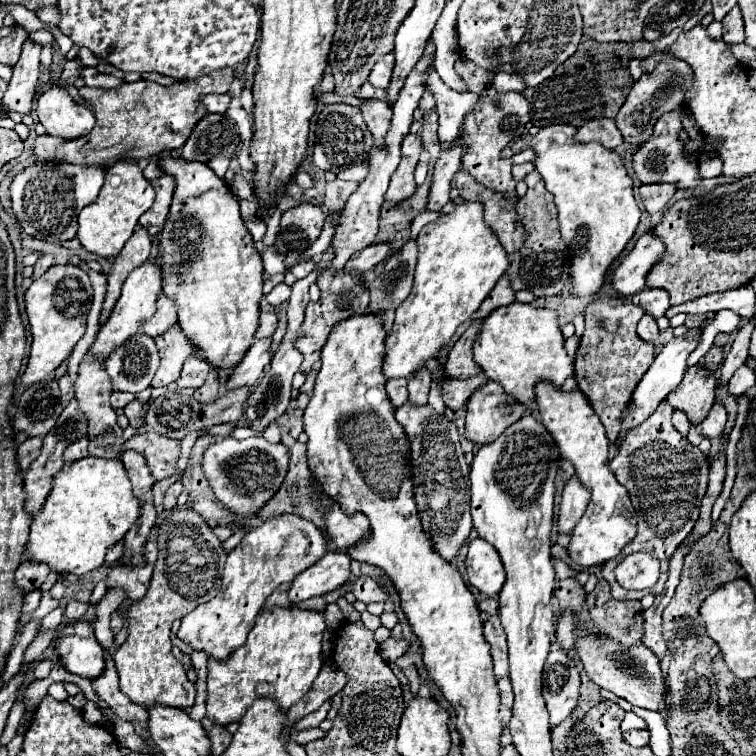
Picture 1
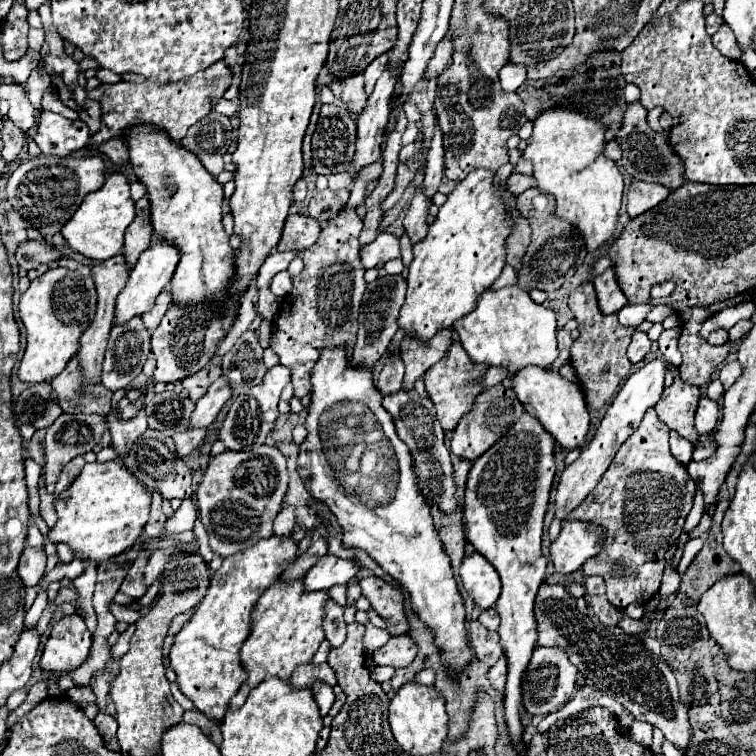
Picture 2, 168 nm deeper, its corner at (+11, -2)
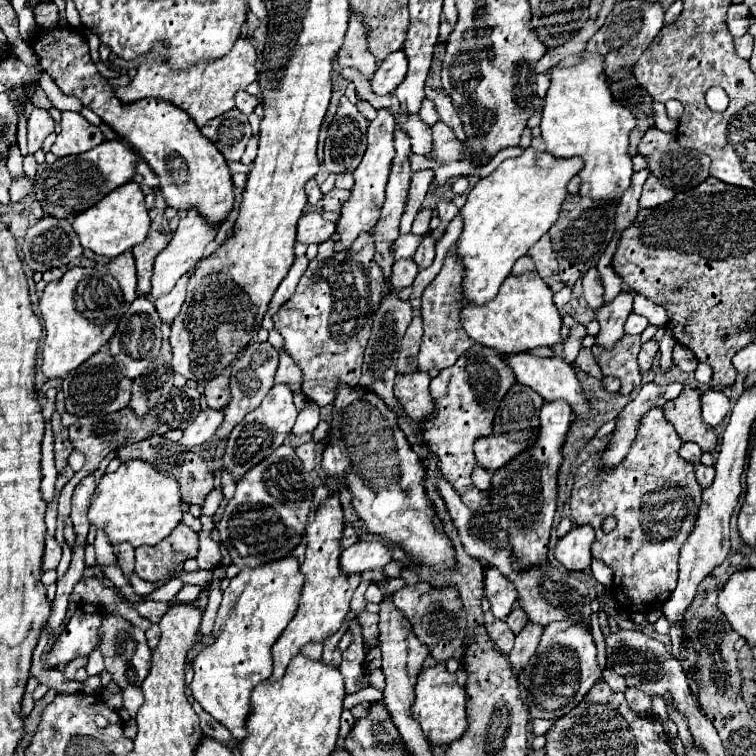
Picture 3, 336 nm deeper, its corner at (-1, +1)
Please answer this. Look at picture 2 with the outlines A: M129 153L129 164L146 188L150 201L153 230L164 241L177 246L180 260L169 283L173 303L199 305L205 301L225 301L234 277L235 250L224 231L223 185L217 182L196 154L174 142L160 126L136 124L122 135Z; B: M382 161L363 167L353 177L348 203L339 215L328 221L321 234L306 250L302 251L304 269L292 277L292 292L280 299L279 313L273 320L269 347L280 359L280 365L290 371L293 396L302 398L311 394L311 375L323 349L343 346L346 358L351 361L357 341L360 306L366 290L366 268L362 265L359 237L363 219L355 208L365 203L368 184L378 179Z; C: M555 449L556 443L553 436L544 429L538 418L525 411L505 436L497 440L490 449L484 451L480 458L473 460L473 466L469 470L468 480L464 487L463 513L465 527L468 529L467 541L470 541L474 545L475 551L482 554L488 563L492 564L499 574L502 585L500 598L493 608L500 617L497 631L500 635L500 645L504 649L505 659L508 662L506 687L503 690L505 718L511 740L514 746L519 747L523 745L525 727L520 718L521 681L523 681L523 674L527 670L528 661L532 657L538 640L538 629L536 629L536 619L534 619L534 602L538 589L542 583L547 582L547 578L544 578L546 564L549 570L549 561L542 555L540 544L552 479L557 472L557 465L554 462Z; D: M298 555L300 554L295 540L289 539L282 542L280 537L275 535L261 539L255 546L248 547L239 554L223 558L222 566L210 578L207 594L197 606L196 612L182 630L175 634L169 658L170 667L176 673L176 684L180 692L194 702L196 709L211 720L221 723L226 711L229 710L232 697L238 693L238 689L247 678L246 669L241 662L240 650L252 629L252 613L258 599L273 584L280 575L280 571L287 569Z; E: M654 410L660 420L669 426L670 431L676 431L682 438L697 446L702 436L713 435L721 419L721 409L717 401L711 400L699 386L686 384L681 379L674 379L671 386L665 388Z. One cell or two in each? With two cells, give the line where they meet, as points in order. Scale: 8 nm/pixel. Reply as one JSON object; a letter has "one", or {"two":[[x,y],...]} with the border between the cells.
{"A":"one","B":"one","C":"one","D":"one","E":{"two":[[703,393],[698,398],[694,413],[694,429],[701,436]]}}

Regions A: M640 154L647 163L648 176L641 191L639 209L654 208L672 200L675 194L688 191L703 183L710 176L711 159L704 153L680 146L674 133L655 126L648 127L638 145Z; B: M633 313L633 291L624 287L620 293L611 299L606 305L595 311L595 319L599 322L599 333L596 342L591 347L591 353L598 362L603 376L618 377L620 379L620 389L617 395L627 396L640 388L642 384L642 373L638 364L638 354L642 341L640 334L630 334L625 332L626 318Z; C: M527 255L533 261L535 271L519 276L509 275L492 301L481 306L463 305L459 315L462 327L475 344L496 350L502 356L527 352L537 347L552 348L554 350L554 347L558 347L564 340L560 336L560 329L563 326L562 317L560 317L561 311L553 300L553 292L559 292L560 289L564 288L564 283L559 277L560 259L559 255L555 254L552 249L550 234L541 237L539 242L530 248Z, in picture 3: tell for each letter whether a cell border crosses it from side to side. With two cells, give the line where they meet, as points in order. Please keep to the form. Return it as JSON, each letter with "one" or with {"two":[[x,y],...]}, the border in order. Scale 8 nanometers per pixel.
{"A":{"two":[[651,175],[653,174],[675,193]]},"B":{"two":[[624,331],[623,335],[610,348],[595,343]]},"C":{"two":[[534,272],[545,282],[552,292]]}}

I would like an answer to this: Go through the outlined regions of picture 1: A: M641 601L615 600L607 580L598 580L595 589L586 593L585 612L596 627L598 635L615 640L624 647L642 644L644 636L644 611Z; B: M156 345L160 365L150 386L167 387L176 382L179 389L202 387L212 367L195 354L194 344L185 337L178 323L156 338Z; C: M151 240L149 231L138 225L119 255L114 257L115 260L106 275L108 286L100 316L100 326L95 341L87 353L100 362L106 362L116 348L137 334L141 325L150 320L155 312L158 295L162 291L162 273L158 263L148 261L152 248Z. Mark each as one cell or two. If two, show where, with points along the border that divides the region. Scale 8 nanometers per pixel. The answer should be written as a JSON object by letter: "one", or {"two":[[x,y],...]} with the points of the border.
{"A":"one","B":{"two":[[194,354],[182,364],[176,381]]},"C":{"two":[[147,261],[141,263],[124,280],[120,294],[110,312],[100,323]]}}

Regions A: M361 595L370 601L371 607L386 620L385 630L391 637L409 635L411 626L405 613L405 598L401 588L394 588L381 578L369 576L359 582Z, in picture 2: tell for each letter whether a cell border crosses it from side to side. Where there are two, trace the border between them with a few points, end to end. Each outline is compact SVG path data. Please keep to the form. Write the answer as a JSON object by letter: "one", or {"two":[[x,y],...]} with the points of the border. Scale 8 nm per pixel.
{"A":"one"}

